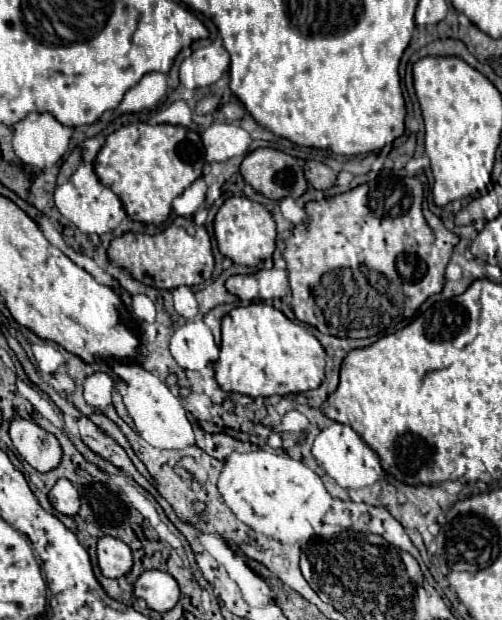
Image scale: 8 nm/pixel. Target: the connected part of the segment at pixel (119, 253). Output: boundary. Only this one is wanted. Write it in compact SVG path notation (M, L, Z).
M178 216L166 230L160 234L134 234L126 232L120 238L114 238L108 246L108 258L128 270L138 282L152 286L152 288L166 288L174 290L182 284L196 286L212 278L214 272L214 256L212 256L212 242L204 226L198 226L192 218Z

